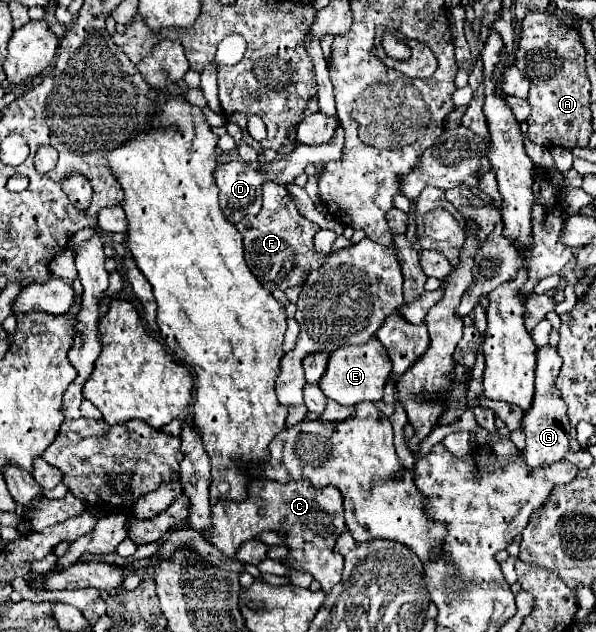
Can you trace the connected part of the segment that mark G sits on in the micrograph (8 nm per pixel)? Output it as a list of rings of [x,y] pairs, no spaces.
[[[545,346],[537,352],[537,368],[535,368],[535,400],[531,410],[523,416],[523,432],[527,436],[527,446],[523,456],[527,456],[527,464],[539,466],[545,462],[559,462],[569,450],[569,418],[567,406],[561,400],[559,390],[555,388],[555,376],[559,374],[561,360],[555,348]]]

